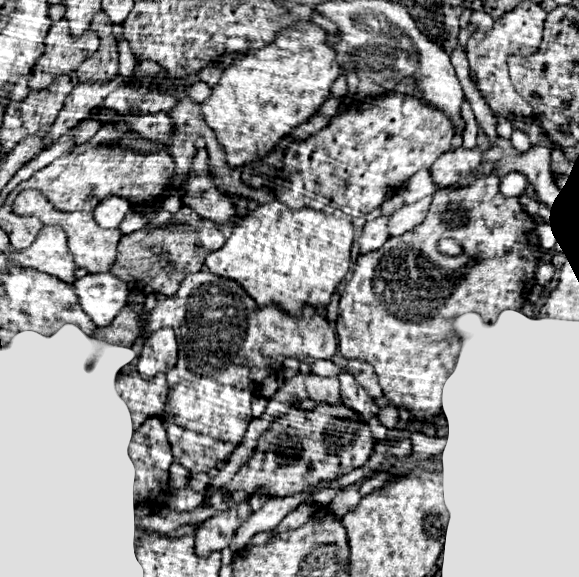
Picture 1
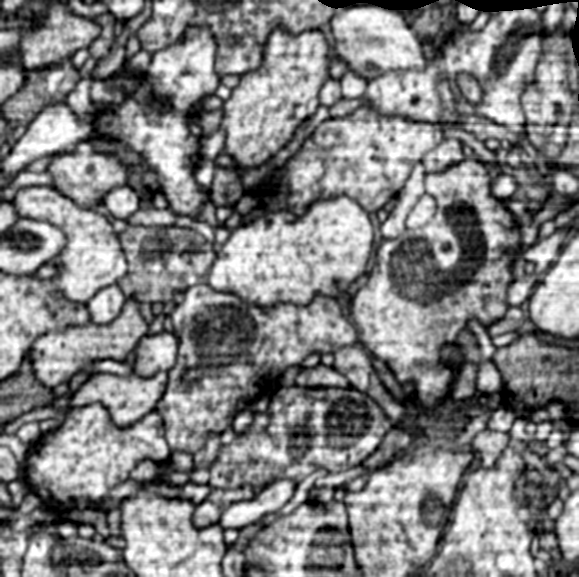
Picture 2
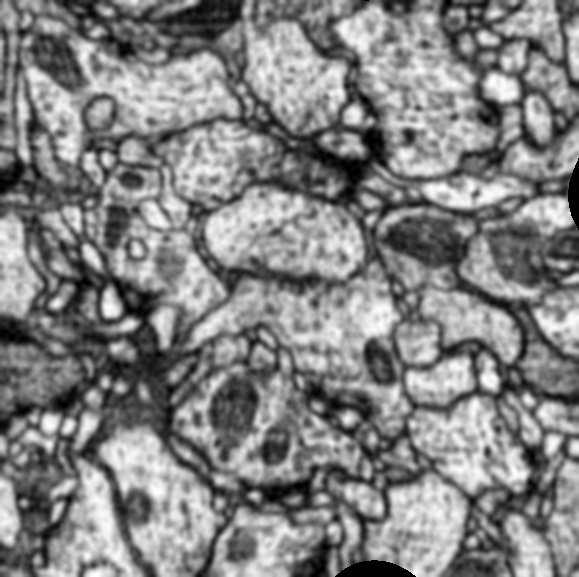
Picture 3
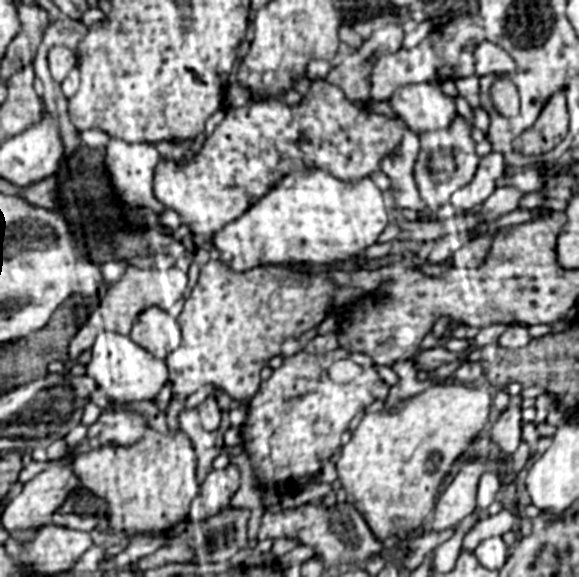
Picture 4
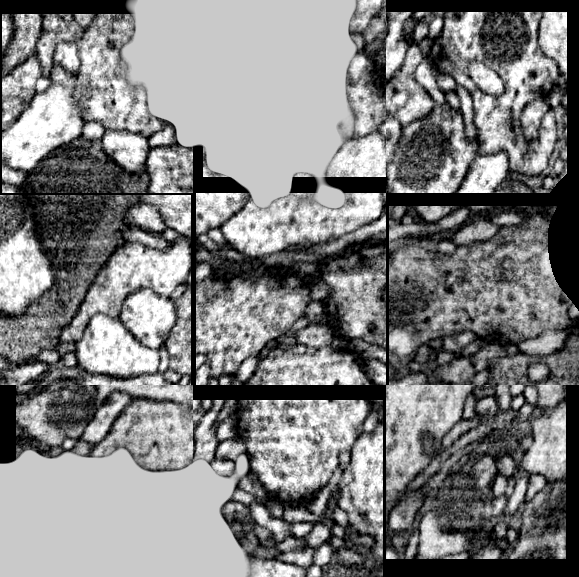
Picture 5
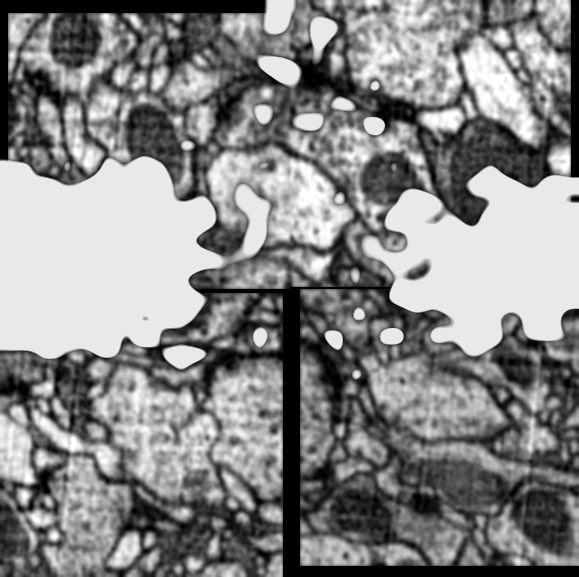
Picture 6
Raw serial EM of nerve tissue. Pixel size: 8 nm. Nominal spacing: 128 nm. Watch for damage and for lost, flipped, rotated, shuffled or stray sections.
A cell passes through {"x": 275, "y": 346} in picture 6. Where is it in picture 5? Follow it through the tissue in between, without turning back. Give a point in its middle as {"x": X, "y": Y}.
{"x": 312, "y": 336}

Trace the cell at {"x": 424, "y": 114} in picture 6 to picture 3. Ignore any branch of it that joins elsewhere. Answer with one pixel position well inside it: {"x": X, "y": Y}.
{"x": 466, "y": 191}

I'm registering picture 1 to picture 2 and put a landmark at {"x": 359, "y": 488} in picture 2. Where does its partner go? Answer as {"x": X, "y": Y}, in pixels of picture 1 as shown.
{"x": 357, "y": 493}

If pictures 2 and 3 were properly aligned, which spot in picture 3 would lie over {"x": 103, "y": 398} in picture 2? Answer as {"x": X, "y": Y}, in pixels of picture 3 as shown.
{"x": 466, "y": 394}

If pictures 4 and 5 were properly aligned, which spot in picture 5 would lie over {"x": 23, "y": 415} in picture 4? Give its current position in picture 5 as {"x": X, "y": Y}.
{"x": 38, "y": 416}

